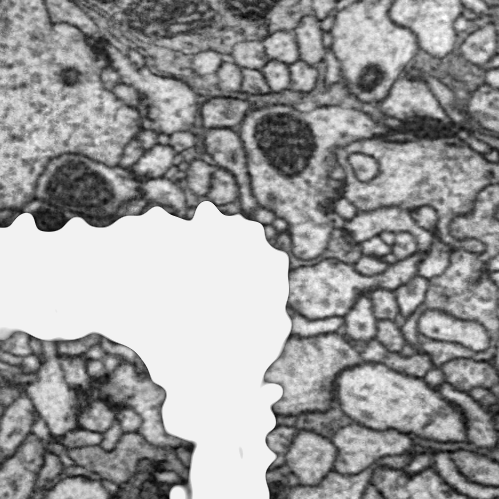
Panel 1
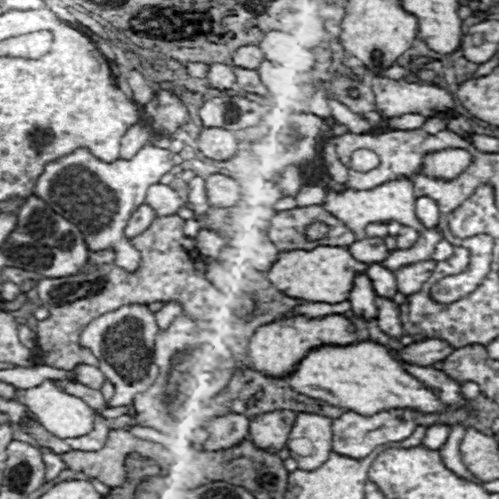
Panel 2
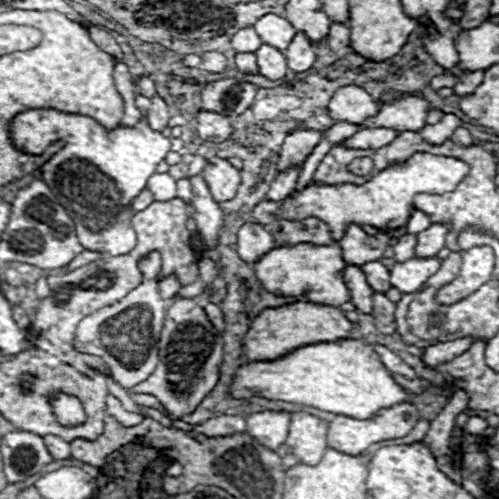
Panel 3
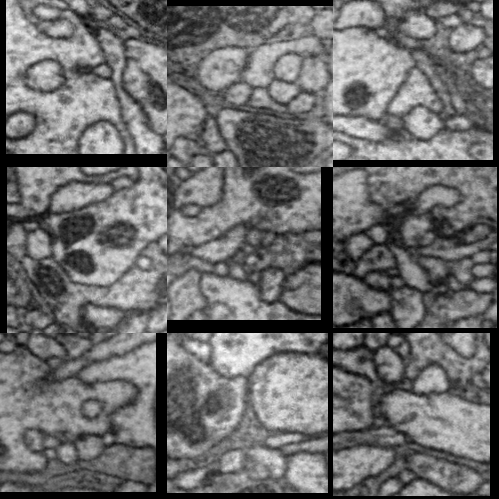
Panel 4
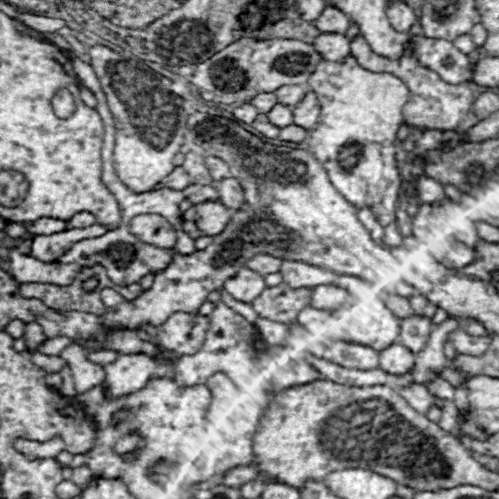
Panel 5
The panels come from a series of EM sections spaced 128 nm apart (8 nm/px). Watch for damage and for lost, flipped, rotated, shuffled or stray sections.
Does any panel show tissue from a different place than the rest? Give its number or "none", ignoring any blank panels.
none

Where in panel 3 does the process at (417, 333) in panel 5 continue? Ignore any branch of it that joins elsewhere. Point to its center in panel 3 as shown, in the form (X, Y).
(410, 277)

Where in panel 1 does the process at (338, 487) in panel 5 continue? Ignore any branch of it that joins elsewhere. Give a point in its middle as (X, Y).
(357, 448)

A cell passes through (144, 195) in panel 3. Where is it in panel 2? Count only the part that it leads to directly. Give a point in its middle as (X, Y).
(142, 218)

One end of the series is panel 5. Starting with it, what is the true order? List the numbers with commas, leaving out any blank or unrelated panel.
5, 4, 1, 2, 3

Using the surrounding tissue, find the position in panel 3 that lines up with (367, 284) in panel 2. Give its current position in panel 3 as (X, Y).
(365, 291)

